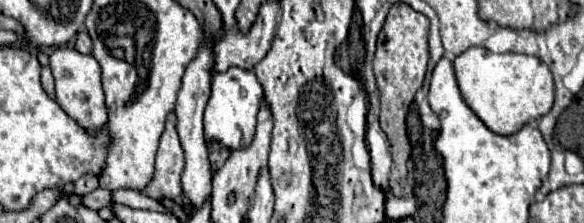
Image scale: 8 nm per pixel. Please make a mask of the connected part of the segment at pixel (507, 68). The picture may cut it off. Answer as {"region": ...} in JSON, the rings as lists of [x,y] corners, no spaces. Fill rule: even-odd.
{"region":[[[468,48],[454,60],[454,70],[462,98],[472,112],[496,134],[508,136],[524,124],[550,112],[554,104],[554,80],[550,68],[528,54],[494,54],[486,48]]]}

